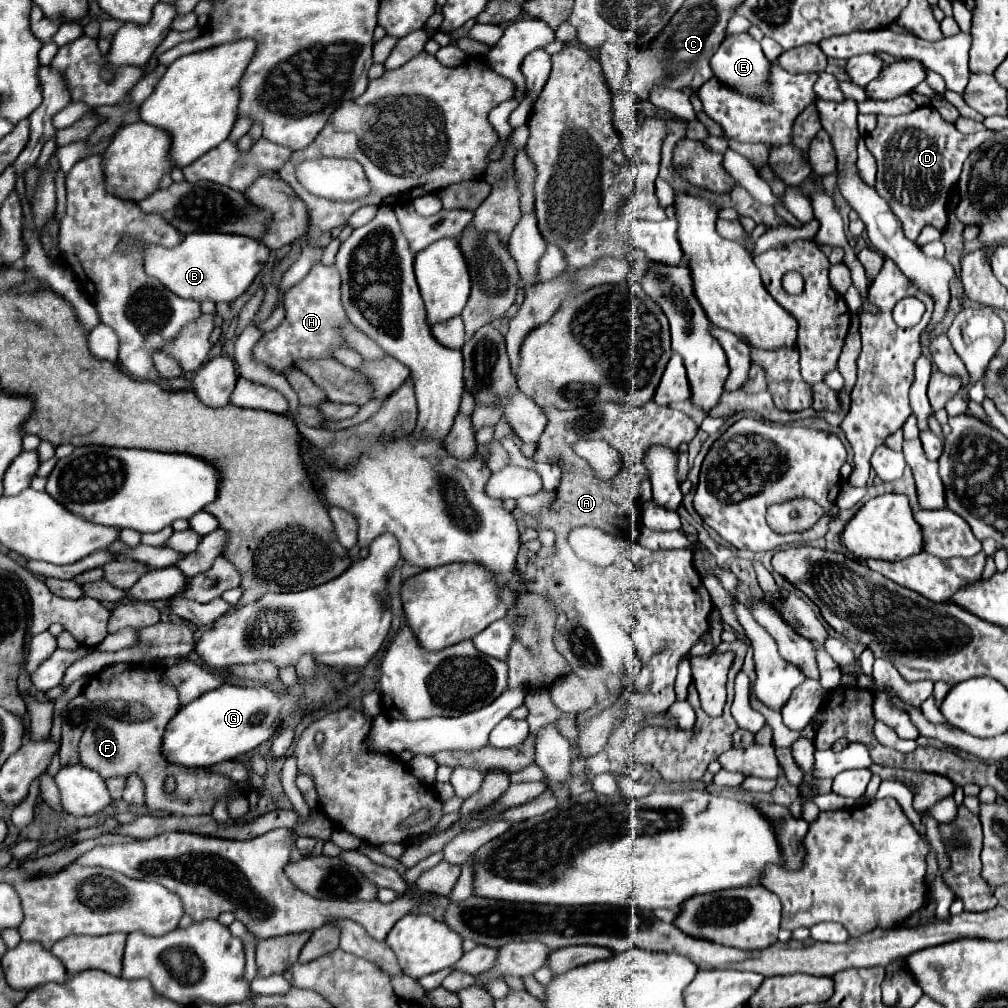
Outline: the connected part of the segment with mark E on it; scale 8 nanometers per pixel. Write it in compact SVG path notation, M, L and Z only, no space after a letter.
M748 32L740 36L724 38L718 52L712 56L710 66L714 70L714 76L722 80L722 84L728 84L730 88L734 88L736 92L742 92L744 96L752 94L756 100L770 100L770 92L766 92L766 84L770 84L768 78L770 78L772 62L766 60L760 44Z

